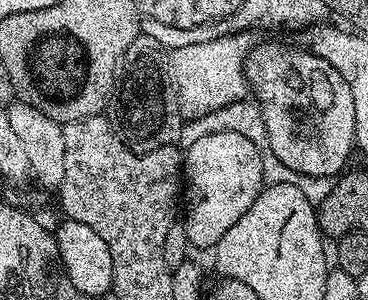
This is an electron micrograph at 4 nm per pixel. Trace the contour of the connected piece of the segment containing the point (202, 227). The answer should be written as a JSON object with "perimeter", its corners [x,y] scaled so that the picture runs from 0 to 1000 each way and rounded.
{"perimeter":[[[579,437],[563,457],[541,457],[530,483],[497,503],[497,663],[514,673],[514,707],[497,717],[516,827],[587,827],[590,807],[682,697],[712,620],[715,550],[704,537],[704,497],[636,437]]]}

